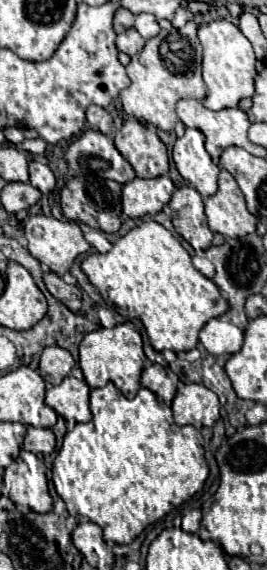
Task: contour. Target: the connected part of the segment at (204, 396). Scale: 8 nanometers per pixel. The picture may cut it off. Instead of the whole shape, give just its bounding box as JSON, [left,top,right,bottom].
[172,383,220,429]

